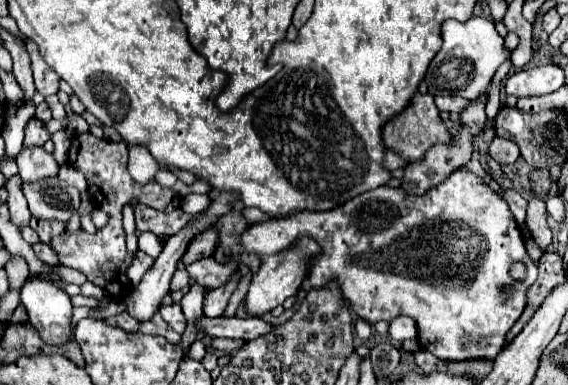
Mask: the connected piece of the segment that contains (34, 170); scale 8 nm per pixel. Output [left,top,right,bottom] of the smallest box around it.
[16,147,60,181]

